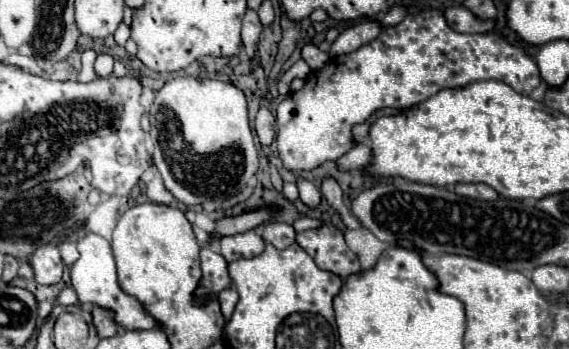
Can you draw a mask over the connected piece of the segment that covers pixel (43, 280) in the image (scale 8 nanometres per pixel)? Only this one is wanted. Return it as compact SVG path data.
M55 245L39 247L31 257L31 267L35 273L35 281L41 285L55 285L63 277L63 261L59 249Z

